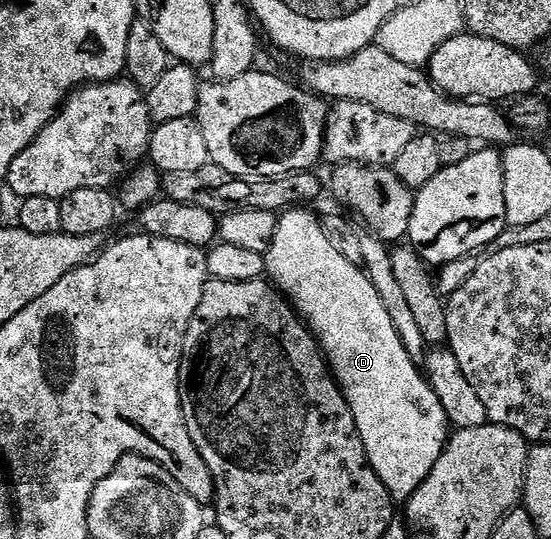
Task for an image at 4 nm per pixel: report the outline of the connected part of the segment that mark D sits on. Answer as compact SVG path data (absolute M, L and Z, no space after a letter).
M295 208L279 217L272 244L264 255L265 273L277 293L289 303L295 315L314 335L375 478L379 479L391 499L409 500L414 497L428 472L432 472L446 446L448 430L440 421L444 416L442 405L433 393L425 392L419 398L414 395L410 387L410 366L406 363L407 351L394 329L393 320L381 296L374 290L369 277L359 267L353 266L328 239L327 234L325 236L318 228L310 212L306 208Z

